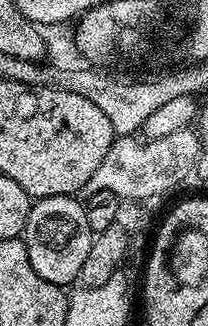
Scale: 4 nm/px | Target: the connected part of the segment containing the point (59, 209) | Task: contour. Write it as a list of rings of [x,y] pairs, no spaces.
[[[73,195],[36,198],[27,215],[27,227],[23,234],[31,267],[35,267],[36,273],[42,279],[47,279],[47,283],[62,287],[72,286],[77,281],[95,236],[87,223],[84,204],[77,200]]]

